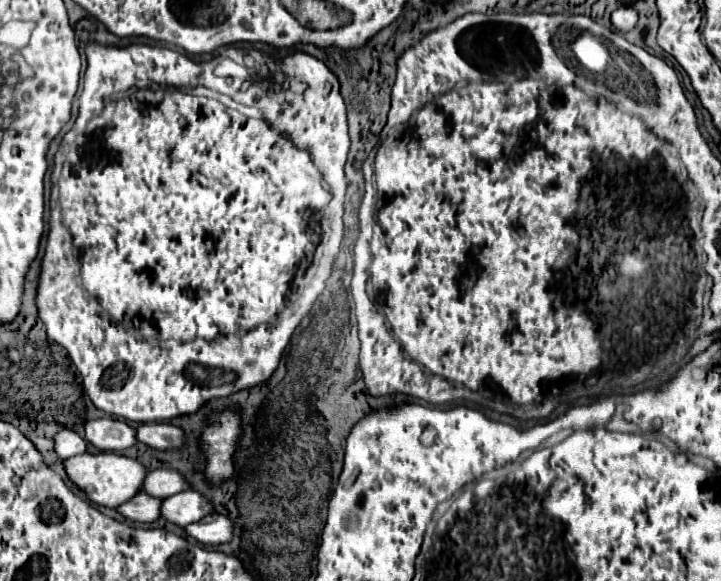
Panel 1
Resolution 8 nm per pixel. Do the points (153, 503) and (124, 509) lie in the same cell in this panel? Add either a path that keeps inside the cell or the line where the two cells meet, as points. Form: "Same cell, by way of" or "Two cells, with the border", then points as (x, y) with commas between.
Same cell, by way of (138, 509)

